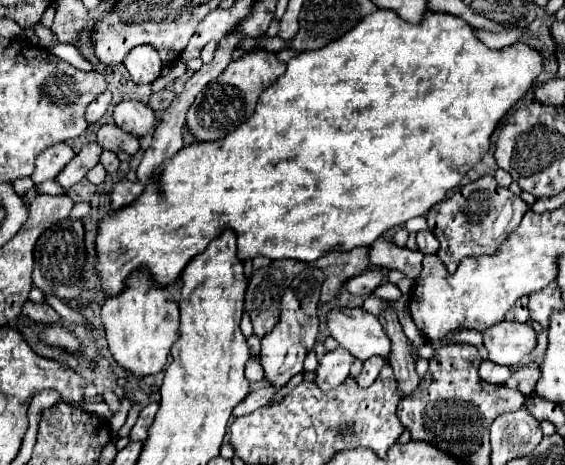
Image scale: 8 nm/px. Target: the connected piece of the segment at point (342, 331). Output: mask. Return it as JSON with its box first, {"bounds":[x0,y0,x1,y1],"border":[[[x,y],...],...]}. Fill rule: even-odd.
{"bounds":[327,307,391,361],"border":[[[339,307],[327,313],[329,335],[351,355],[365,361],[373,355],[389,357],[391,343],[379,319],[361,307]]]}

